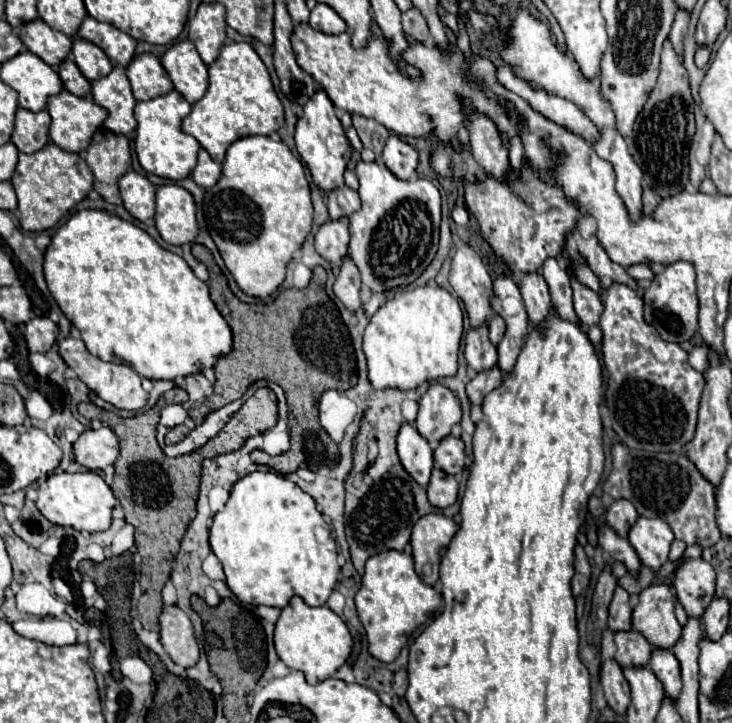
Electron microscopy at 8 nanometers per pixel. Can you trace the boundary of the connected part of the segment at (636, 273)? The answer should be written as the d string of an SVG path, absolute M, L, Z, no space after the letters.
M636 264L636 266L630 266L628 268L628 274L634 278L634 280L652 280L654 278L654 272L652 272L652 268L650 266L646 266L646 264Z

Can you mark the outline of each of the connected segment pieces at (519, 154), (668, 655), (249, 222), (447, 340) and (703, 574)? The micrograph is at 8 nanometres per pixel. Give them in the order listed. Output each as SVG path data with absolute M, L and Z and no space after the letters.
M514 136L509 142L509 162L512 168L520 171L523 163L523 147L520 136Z
M654 648L652 658L648 662L648 668L664 684L666 696L676 702L678 694L680 694L680 688L682 688L682 680L680 680L680 664L678 664L674 652L672 650Z
M270 136L238 138L226 152L220 180L204 192L204 216L210 236L240 290L256 298L268 298L284 282L286 264L292 260L292 254L302 246L312 228L312 214L310 184L302 162L284 142L276 142Z
M436 284L396 292L374 312L364 332L370 384L378 390L412 390L426 380L454 376L458 370L458 348L464 334L462 318L458 300Z
M686 558L676 568L674 590L688 616L702 616L714 598L714 568L702 558Z

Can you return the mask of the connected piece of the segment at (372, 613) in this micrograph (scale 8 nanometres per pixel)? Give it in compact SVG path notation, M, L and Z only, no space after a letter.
M386 550L370 556L366 562L360 590L356 594L356 610L368 636L370 654L382 662L394 662L400 650L406 646L408 634L426 624L428 618L432 620L440 612L440 604L440 592L420 580L410 554Z

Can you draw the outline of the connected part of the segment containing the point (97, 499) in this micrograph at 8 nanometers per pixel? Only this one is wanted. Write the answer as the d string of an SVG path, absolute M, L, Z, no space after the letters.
M56 472L38 486L38 510L58 526L70 526L80 532L108 530L116 498L110 486L96 472Z

